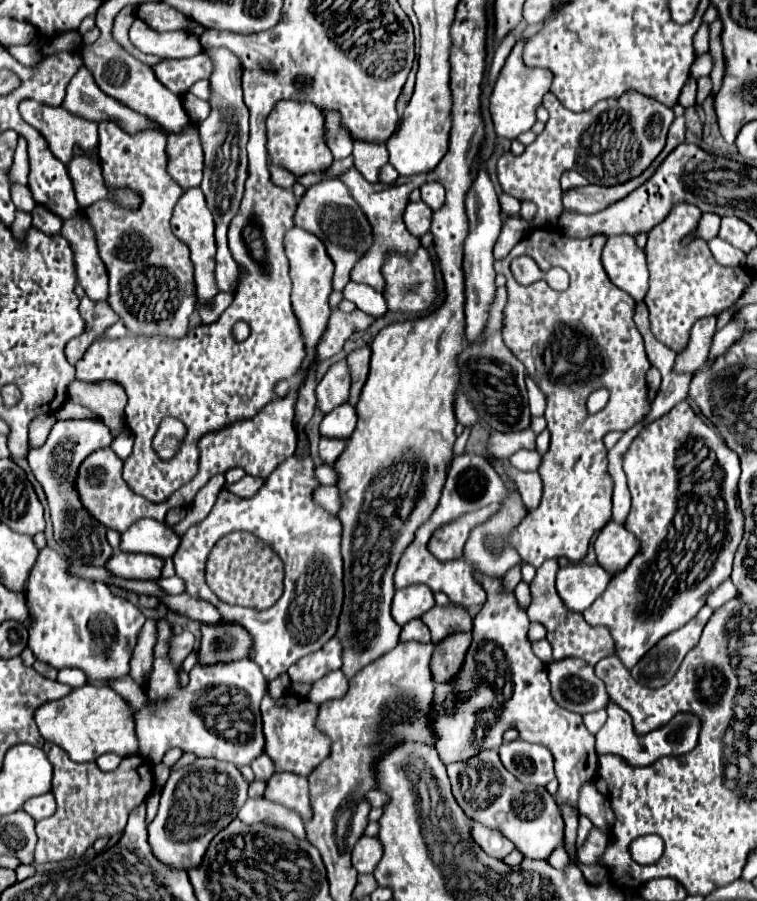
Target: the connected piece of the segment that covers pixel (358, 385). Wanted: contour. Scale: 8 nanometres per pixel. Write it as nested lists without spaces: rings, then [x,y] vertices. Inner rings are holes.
[[[362,346],[354,352],[350,352],[346,356],[348,360],[348,366],[350,366],[350,372],[352,372],[352,388],[350,388],[350,404],[356,406],[358,404],[358,398],[360,398],[360,392],[362,392],[362,386],[368,378],[368,372],[370,372],[370,346]]]

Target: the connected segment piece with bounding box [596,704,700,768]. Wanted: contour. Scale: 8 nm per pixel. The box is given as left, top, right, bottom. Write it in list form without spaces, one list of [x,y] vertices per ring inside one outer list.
[[[608,704],[606,710],[608,710],[608,720],[602,726],[602,730],[596,734],[596,752],[600,756],[602,754],[614,754],[614,756],[620,756],[626,764],[638,768],[638,766],[650,766],[650,762],[656,762],[662,756],[686,754],[696,746],[700,722],[692,714],[678,714],[678,716],[672,718],[670,724],[640,736],[640,734],[634,734],[632,718],[622,708],[618,708],[614,704]]]

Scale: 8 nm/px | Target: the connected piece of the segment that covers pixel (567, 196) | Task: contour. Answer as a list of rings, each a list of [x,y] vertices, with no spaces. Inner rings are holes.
[[[646,174],[622,184],[622,186],[596,186],[589,184],[578,187],[578,190],[562,193],[562,202],[565,210],[583,214],[596,214],[604,210],[606,206],[626,198],[630,192],[634,192],[638,186],[646,182]]]

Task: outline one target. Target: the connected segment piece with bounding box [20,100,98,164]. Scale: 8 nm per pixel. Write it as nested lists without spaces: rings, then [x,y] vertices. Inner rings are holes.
[[[24,100],[24,102],[20,104],[20,114],[22,114],[22,118],[24,118],[28,124],[32,124],[34,128],[38,128],[38,130],[44,134],[46,142],[50,144],[50,150],[52,150],[54,156],[56,156],[60,162],[64,162],[64,164],[68,164],[68,162],[72,160],[72,156],[74,156],[74,146],[82,148],[84,152],[90,152],[92,148],[98,146],[98,130],[96,130],[98,124],[94,124],[94,122],[90,122],[90,120],[84,120],[84,118],[78,118],[78,116],[70,114],[68,110],[64,110],[62,106],[58,106],[58,108],[46,106],[46,104],[40,106],[40,104],[34,102],[34,100]]]

